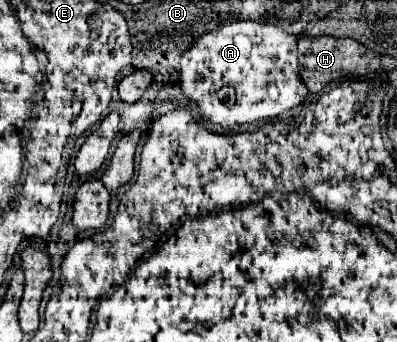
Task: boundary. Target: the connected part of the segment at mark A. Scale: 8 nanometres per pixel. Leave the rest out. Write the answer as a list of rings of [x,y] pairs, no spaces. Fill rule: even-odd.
[[[234,21],[202,35],[194,47],[184,51],[180,63],[182,93],[198,103],[204,117],[220,123],[224,129],[278,117],[300,105],[308,95],[298,73],[296,37],[274,27],[254,21]],[[232,87],[234,99],[222,97],[222,89]]]

